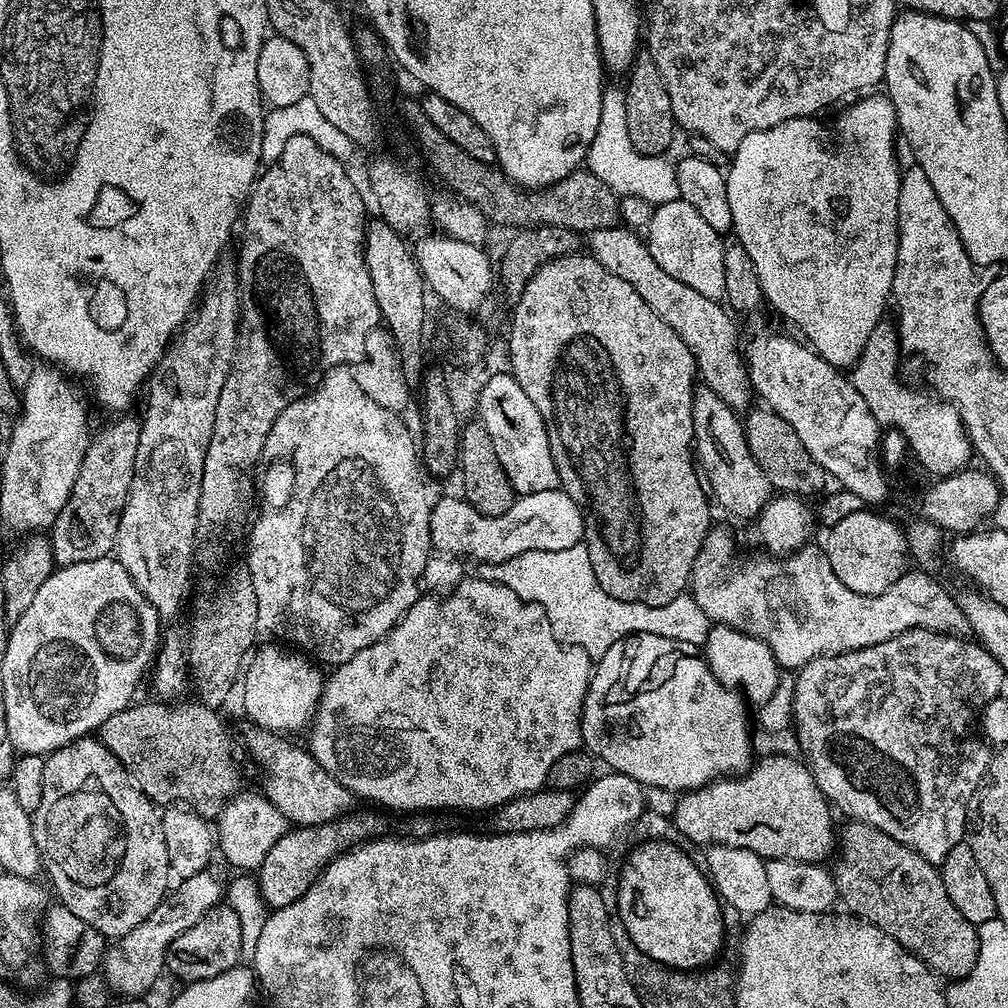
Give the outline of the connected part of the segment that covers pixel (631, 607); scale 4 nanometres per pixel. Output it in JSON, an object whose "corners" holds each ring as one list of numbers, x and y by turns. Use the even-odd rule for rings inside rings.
{"corners":[[582,542,570,546,570,550,530,550,501,564,485,564,482,571,483,579,497,580,514,590,518,598,542,606,554,635,564,644,581,648,590,657,604,656,614,642,634,635,641,627,641,605,610,598,610,594,598,586,588,547]]}

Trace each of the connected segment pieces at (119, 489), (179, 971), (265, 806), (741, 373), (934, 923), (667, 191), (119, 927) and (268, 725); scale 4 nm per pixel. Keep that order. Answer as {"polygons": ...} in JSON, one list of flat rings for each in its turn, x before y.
{"polygons":[[[120,414,109,422,105,428,95,429,88,441,88,449,82,458,82,467,78,470,78,478,74,482,74,490,70,490,70,498,66,498,66,506,62,506,56,515,56,521,50,529,52,558,57,565,63,566,74,562,90,562,94,558,109,555,115,549,118,522,122,510,126,506,126,498,130,494,130,482,134,478,134,458,138,454,138,438,140,437,141,417]],[[226,902,212,908,186,934,178,934,170,942,166,968,169,973,180,979,180,982,214,978,214,974,226,974,226,970,237,967,242,960,242,926,238,923,238,914]],[[241,791,228,801,214,824,214,836,218,841,218,852,225,856,236,870,256,870,270,854,270,846,290,831,287,817,281,814,259,791]],[[617,226,589,232,586,248,599,264,610,270,610,274,618,274,622,282,630,282,630,286,642,294,646,306,650,306,650,310,654,310,654,314,658,314,658,318,662,318,662,322,666,322,666,326,686,342,686,350,694,354,703,387,709,388,736,412,745,411,753,403,752,382,742,355,742,338,740,340,736,334,736,324,728,317,729,309,721,301,705,298,698,294,698,290,686,286,686,282,678,282,678,278,666,274,666,270,654,262,654,254,650,254,641,233,630,227]],[[852,820,844,829,839,829,838,855,835,860,836,895,848,907,845,909,851,915,878,926,908,952,916,953,941,977,959,978,970,974,980,949,978,928,977,925,966,922,966,918,962,918,962,913,955,908,954,902,950,902,937,865,931,864,910,846,890,838,890,834,878,830,878,826,864,824,861,820]],[[605,87,602,98,602,114,598,116,598,130,594,142,590,142,586,157,587,171,593,172,617,197,637,196,653,206,680,199,678,178,673,161,664,156,647,156,634,150,630,134,626,130,626,98,623,87]],[[98,738,75,740,46,756,42,770,42,798,38,802,38,810,34,810,30,815,32,817,32,833,34,834,34,842,38,846,40,862,46,876,48,872,57,894,60,895,59,903,66,910,70,910,70,914,82,918,82,922,94,926,94,930,98,930,106,938,125,936,134,926,138,926,143,920,150,918,153,910,163,902,170,888,170,883,168,884,170,869,166,854,166,837,162,834,162,822,160,821,161,809,132,783,132,779,128,777,128,772,120,765,118,758,114,758,114,754,110,754,110,750]],[[280,642,272,643,276,644,264,644,261,648,259,645,247,661,242,676,244,712,257,728,281,734,293,734,303,728,305,731,316,717,316,708,324,693,325,673,320,673,321,669,303,651,293,650]]]}

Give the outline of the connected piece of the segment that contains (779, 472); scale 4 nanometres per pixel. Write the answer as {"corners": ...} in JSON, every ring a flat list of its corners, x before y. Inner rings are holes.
{"corners":[[767,406,759,407,753,407,743,417,742,423,748,449,758,462,758,466,762,466,762,474,766,474,773,489,780,494,808,496,810,495,808,493,818,491,823,486,824,480,826,481,824,467,814,462,814,458,810,458,810,450,802,446,802,438,794,434,794,426,790,426,786,418,782,418]]}

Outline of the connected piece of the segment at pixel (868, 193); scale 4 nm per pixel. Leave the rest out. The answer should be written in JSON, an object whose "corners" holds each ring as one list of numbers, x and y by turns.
{"corners":[[864,94,859,98,853,99,848,109,840,116,840,121,836,124,836,132,840,135,840,140,819,140,820,128,815,123,817,122,811,116,803,116,802,118,794,118,786,122,778,122,778,126,770,126,770,130,758,130,754,134,746,134,746,138,742,138,742,142,738,145,735,152,731,153,730,163,726,168,726,179,728,182,728,197,730,198,730,214,732,215,732,232,736,233,741,239,743,246,746,248,746,253,750,254,750,260,753,262,753,270,756,271,758,282,760,283,763,292,763,299,769,304,772,303,772,308,776,312,781,312,798,331,799,335,817,352,823,360,830,362,836,368,848,370,853,367,863,352,863,347,866,346,867,339,870,338,871,332,885,319,884,307,889,307,890,297,892,294,892,283,894,282,894,270,896,269,896,255,898,254,898,242,900,241,900,223,898,222,898,190,900,189,900,178,902,175,901,165,896,165,896,140,898,144,898,125,896,122,896,111,891,100,887,95,872,96,876,94]]}

